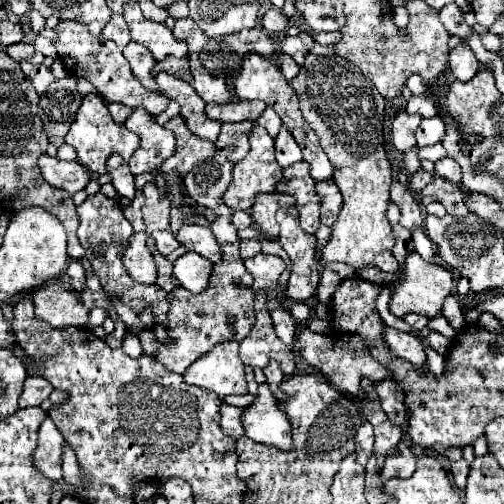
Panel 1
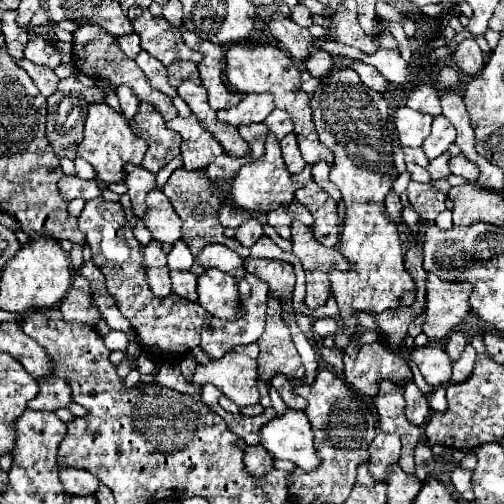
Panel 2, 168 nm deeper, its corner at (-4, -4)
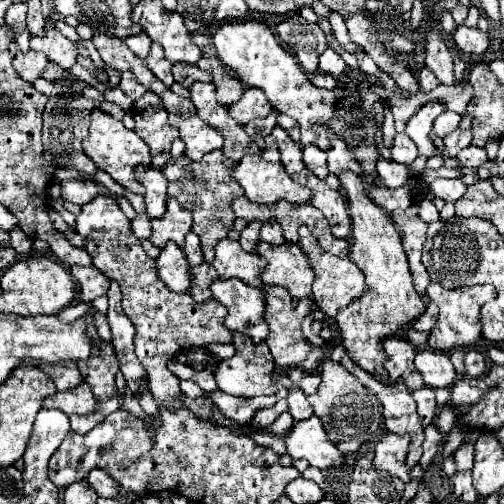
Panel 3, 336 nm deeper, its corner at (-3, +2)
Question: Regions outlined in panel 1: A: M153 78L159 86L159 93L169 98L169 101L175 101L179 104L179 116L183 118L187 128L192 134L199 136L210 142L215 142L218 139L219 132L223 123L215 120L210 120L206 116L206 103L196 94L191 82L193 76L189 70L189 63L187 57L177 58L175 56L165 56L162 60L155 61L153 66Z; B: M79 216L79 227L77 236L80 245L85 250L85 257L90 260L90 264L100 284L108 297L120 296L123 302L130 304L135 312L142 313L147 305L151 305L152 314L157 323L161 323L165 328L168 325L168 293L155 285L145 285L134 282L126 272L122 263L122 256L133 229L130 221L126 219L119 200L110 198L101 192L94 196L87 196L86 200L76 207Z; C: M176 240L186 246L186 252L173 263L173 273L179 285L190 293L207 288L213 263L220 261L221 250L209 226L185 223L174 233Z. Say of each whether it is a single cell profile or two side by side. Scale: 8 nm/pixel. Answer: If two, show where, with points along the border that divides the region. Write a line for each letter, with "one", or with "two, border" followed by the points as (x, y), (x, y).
A: two, border (153, 75), (160, 71), (165, 71), (190, 83)
B: one
C: two, border (188, 251), (197, 252), (213, 262)

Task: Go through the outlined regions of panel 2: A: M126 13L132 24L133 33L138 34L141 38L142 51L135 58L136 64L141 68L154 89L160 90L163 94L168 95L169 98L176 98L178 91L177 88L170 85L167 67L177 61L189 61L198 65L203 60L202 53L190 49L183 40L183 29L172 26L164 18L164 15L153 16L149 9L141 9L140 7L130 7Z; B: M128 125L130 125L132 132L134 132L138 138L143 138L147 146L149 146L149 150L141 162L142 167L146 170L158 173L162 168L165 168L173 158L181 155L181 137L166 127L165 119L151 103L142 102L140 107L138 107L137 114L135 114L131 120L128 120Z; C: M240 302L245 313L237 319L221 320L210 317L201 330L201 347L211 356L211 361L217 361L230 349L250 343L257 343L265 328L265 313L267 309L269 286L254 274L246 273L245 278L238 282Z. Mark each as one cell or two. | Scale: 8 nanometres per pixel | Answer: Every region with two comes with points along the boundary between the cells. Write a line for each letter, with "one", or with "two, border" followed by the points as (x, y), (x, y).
A: two, border (142, 50), (144, 49), (151, 53), (167, 66)
B: one
C: one

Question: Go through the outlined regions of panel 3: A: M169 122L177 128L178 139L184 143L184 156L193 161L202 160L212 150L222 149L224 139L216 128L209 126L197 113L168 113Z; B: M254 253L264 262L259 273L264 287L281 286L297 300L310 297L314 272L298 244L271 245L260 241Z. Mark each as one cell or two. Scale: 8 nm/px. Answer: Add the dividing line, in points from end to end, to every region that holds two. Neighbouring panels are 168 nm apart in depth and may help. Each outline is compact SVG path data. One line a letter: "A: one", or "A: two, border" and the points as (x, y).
A: one
B: one

